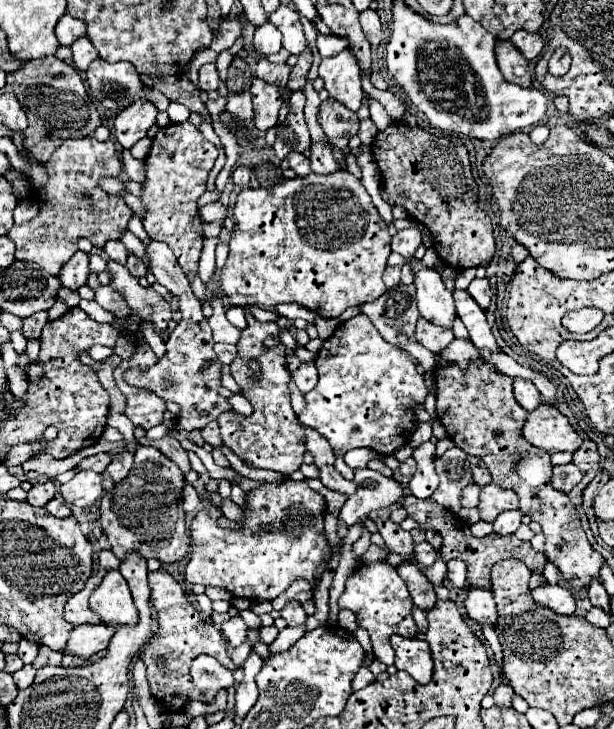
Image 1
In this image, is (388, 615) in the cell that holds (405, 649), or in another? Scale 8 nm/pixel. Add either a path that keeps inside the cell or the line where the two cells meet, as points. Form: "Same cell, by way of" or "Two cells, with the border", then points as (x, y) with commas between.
Two cells, with the border (394, 665), (395, 650), (393, 649), (390, 638), (396, 634), (399, 634), (400, 636), (409, 639), (416, 638)

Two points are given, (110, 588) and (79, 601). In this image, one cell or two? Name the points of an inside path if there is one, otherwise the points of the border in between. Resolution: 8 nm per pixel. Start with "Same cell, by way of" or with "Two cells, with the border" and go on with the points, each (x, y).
Two cells, with the border (101, 623), (100, 616), (90, 608), (89, 599), (92, 592), (102, 583), (104, 574)

